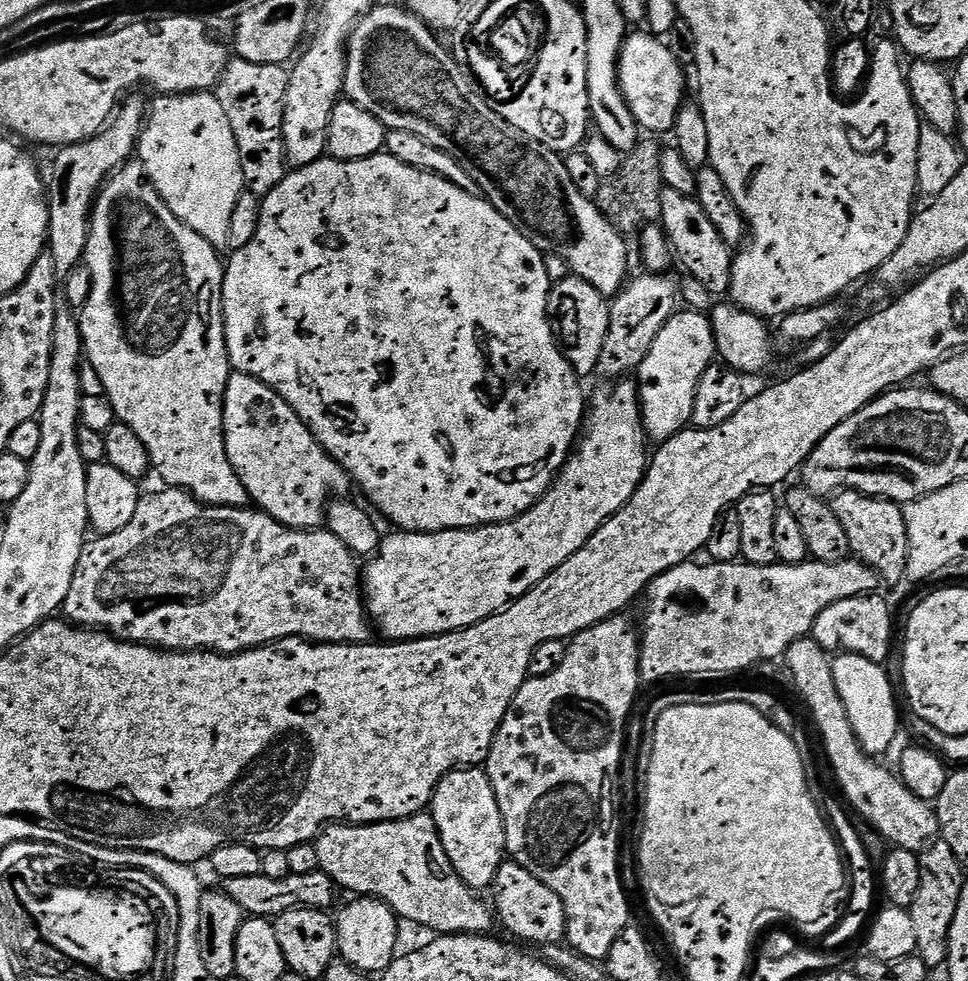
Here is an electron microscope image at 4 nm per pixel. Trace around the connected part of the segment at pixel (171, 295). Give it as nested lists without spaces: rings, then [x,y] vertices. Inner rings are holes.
[[[129,162],[123,164],[122,167],[116,169],[111,176],[104,182],[104,187],[96,193],[96,202],[92,205],[92,218],[88,229],[88,241],[86,242],[86,250],[82,261],[83,267],[87,268],[92,285],[90,286],[90,298],[79,309],[78,319],[80,321],[80,333],[84,339],[84,351],[86,353],[87,363],[94,366],[94,370],[98,370],[98,378],[104,387],[104,393],[110,398],[110,402],[114,406],[114,414],[117,421],[126,426],[130,426],[130,430],[134,430],[134,434],[138,434],[138,438],[142,438],[142,446],[146,446],[146,454],[148,455],[148,463],[153,473],[157,472],[165,481],[163,482],[169,488],[178,488],[181,492],[189,492],[195,500],[201,504],[213,504],[214,506],[222,506],[223,508],[243,508],[249,503],[250,497],[246,486],[242,486],[242,482],[238,478],[238,474],[234,470],[234,466],[230,462],[230,458],[226,454],[226,442],[224,441],[224,395],[226,394],[226,386],[228,379],[234,371],[228,362],[228,347],[226,346],[226,338],[224,337],[224,270],[225,261],[220,260],[221,253],[210,242],[206,242],[206,238],[202,238],[202,234],[194,234],[194,230],[190,230],[190,226],[183,224],[179,218],[166,206],[166,202],[158,194],[158,190],[148,180],[148,175],[144,169],[144,165],[139,162]]]

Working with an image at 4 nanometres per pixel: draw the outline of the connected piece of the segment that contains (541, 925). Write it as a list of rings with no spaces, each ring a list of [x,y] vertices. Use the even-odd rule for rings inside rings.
[[[506,862],[498,870],[494,893],[496,892],[496,904],[494,912],[498,917],[498,924],[505,928],[517,941],[528,944],[540,944],[547,946],[550,944],[563,945],[568,935],[566,926],[566,910],[562,906],[562,898],[550,890],[530,870],[526,870],[515,862]],[[520,939],[520,940],[519,940]],[[528,943],[528,944],[527,944]]]

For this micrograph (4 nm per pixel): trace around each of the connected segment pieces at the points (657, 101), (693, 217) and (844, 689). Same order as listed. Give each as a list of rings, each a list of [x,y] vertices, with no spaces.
[[[636,30],[624,37],[617,66],[620,92],[637,124],[645,133],[671,133],[675,129],[680,108],[686,103],[684,72],[685,65],[676,60],[670,50],[666,50],[663,39],[657,38],[651,32]]]
[[[665,187],[661,194],[661,216],[659,223],[671,244],[675,259],[685,268],[687,275],[706,286],[712,297],[720,296],[729,291],[732,286],[732,262],[734,259],[733,249],[714,230],[714,222],[706,218],[706,210],[696,201],[695,195],[687,196],[678,190]]]
[[[849,652],[837,655],[832,662],[832,669],[834,670],[834,682],[838,686],[838,694],[842,694],[842,702],[846,706],[846,714],[850,714],[850,726],[854,730],[854,734],[858,738],[858,742],[864,748],[864,751],[868,753],[869,756],[876,758],[879,757],[881,754],[879,752],[884,752],[887,750],[888,747],[891,746],[892,743],[896,740],[896,728],[898,732],[898,712],[896,716],[896,696],[892,693],[892,684],[888,681],[888,676],[884,673],[886,670],[884,664],[876,664],[870,658],[862,658],[858,654],[850,654]]]

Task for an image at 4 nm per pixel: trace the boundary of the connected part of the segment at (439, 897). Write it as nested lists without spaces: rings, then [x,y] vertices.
[[[431,815],[408,816],[404,820],[383,820],[381,824],[349,824],[336,822],[324,829],[315,841],[318,850],[320,871],[324,872],[332,883],[344,888],[348,894],[360,898],[381,900],[391,906],[401,921],[409,920],[412,924],[421,924],[424,928],[433,928],[436,934],[488,934],[494,928],[494,912],[479,900],[473,889],[467,888],[458,878],[446,850],[442,850],[442,838],[434,826]]]

